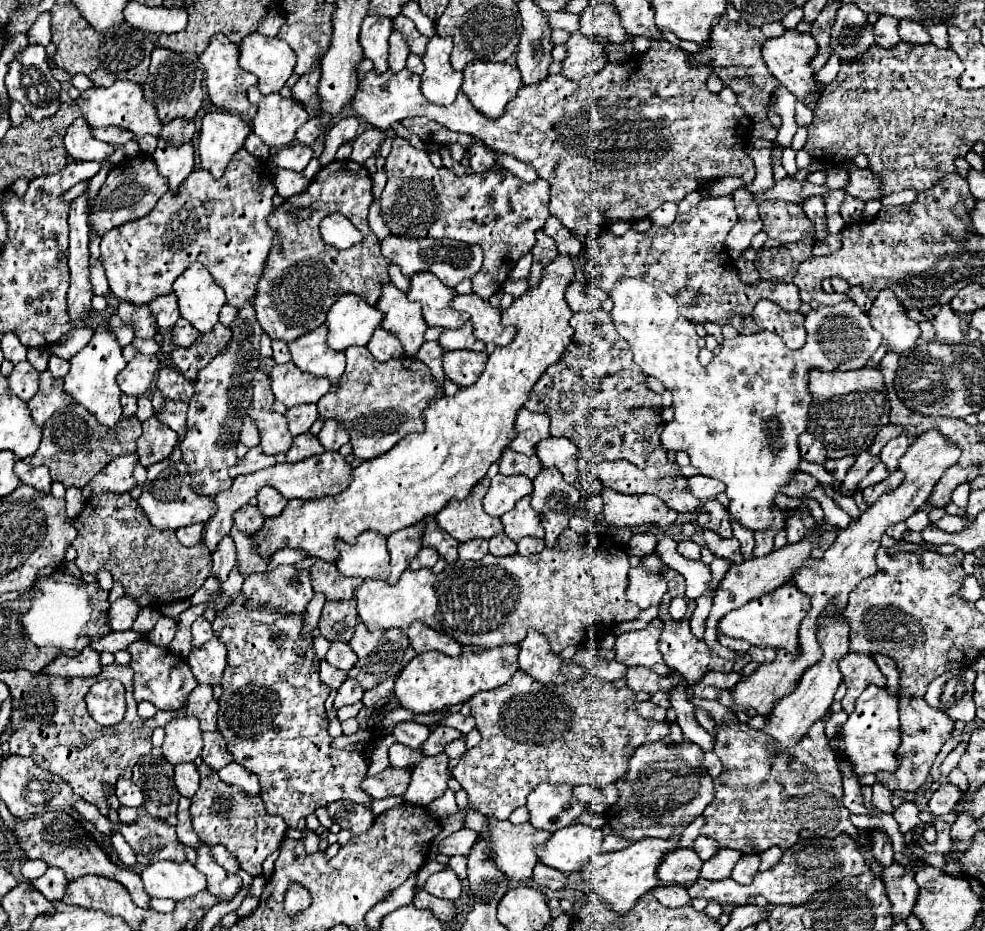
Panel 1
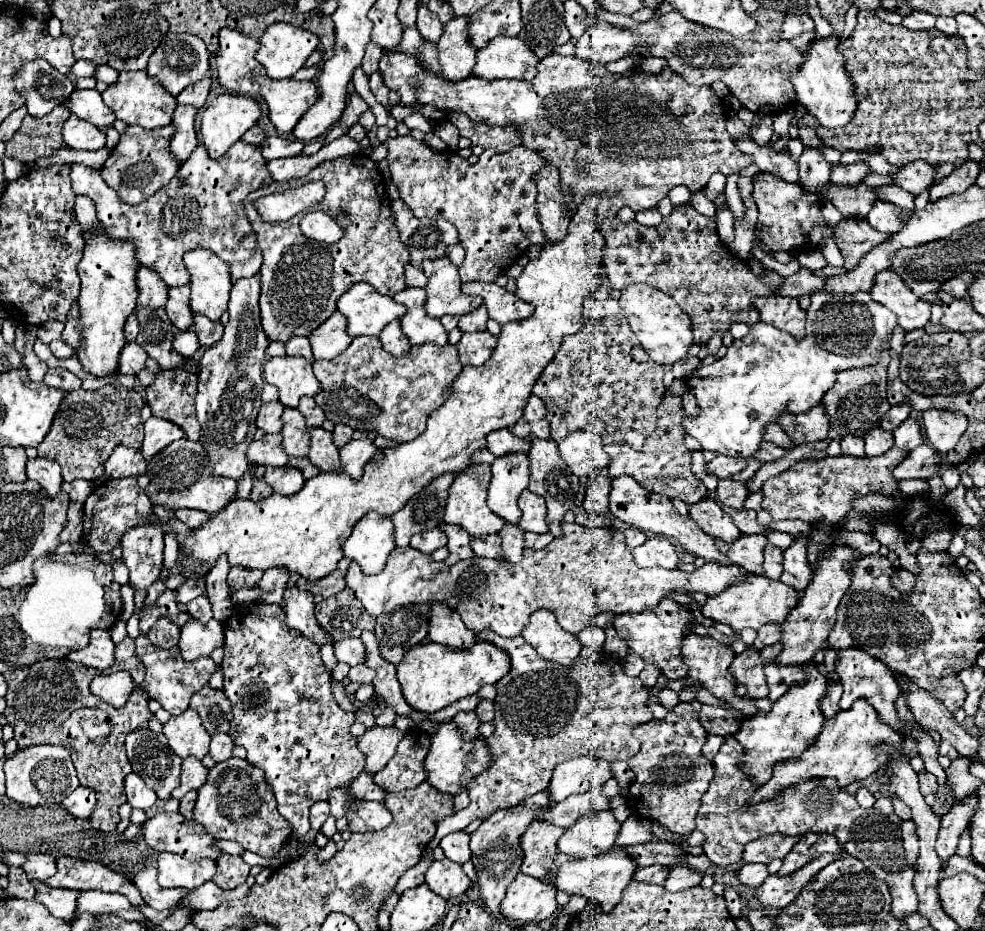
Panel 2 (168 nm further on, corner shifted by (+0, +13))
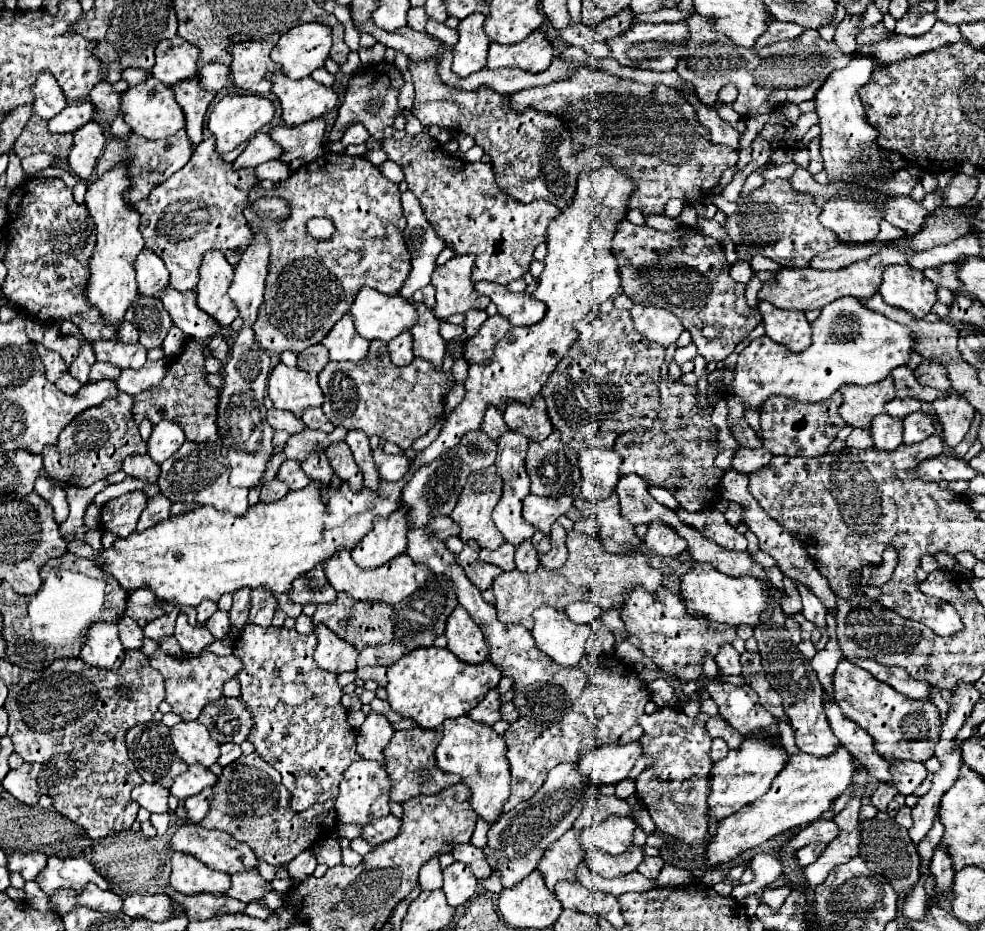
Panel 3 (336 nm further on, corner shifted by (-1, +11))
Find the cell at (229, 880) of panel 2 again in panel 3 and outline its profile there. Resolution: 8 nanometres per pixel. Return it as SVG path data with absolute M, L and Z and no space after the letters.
M242 870L230 876L232 886L228 888L228 896L242 900L244 904L252 902L254 898L260 898L262 894L266 894L270 890L270 884L256 872L256 870Z

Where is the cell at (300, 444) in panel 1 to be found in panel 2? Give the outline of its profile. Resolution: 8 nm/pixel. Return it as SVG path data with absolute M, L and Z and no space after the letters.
M323 428L311 430L309 460L323 472L339 472L341 470L339 448L333 444L333 436L327 430L323 430Z

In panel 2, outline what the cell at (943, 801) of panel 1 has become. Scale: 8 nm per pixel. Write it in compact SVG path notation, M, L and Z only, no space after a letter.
M919 772L919 790L921 794L933 794L937 790L937 778L933 778L933 774L929 772Z

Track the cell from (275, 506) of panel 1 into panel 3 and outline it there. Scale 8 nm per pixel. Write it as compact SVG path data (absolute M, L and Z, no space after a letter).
M286 460L286 462L280 466L276 478L282 480L282 482L286 482L290 490L302 490L302 488L306 488L306 486L310 484L310 478L302 472L300 464L294 462L294 460Z

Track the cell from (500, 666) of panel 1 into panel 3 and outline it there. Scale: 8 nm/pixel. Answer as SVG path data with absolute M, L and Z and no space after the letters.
M416 648L404 654L388 668L388 702L392 710L404 718L412 718L422 728L436 728L446 718L458 718L470 712L488 690L496 688L502 678L502 668L486 660L468 664L456 658L448 648Z

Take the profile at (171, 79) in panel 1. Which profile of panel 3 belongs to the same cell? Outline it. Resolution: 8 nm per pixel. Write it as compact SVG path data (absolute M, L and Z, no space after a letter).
M176 34L174 38L162 40L162 44L158 44L152 76L158 78L164 86L172 88L182 80L196 76L198 58L200 50Z

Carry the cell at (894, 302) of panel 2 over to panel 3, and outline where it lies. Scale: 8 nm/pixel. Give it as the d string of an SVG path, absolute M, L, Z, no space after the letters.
M888 266L878 292L886 304L910 312L916 320L922 320L936 302L934 284L910 266Z

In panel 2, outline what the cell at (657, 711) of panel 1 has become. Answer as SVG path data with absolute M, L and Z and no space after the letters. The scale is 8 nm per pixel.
M665 688L663 692L659 692L659 702L661 702L667 710L671 710L671 708L675 708L675 706L679 704L679 696L677 696L677 692Z

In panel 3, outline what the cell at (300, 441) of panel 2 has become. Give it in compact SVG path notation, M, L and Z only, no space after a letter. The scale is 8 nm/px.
M314 450L312 454L306 456L306 460L300 462L300 466L306 472L306 476L310 476L310 480L316 480L324 488L328 488L330 478L332 478L334 472L332 472L332 468L330 468L330 464L328 464L328 460L324 456L324 450L318 450L318 452Z

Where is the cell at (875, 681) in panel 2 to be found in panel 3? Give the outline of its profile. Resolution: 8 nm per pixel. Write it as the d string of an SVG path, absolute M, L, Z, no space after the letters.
M842 660L834 672L834 700L846 718L856 722L874 738L882 756L892 760L926 762L934 754L942 726L938 708L934 704L918 704L918 700L902 696L850 660Z

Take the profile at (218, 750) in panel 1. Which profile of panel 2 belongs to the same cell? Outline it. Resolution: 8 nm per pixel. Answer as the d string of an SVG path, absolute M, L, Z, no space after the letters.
M213 734L211 738L211 750L209 750L209 756L215 760L215 762L223 762L223 760L229 760L231 758L231 752L233 752L235 744L231 740L229 734Z

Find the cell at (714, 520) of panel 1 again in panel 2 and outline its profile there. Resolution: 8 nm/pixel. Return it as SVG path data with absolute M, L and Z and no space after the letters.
M701 500L693 506L689 506L689 516L697 526L711 538L723 540L723 542L735 542L741 538L739 528L733 524L733 520L719 508L715 500Z

